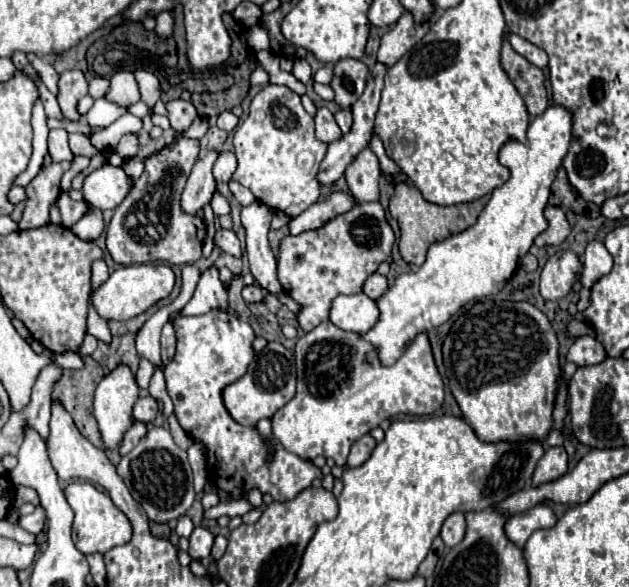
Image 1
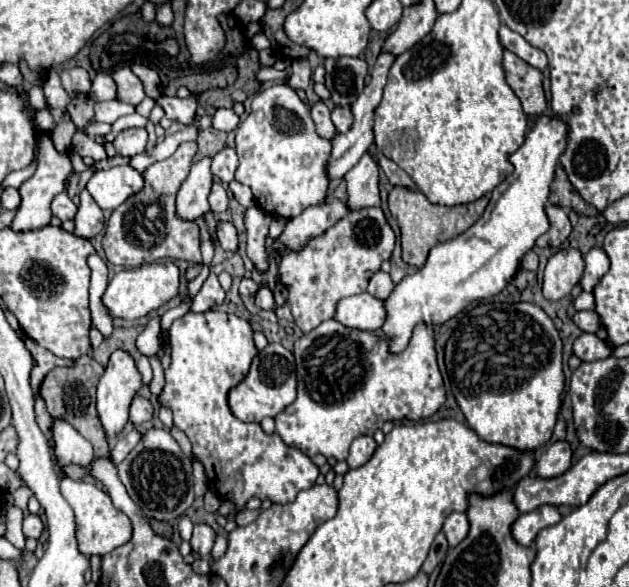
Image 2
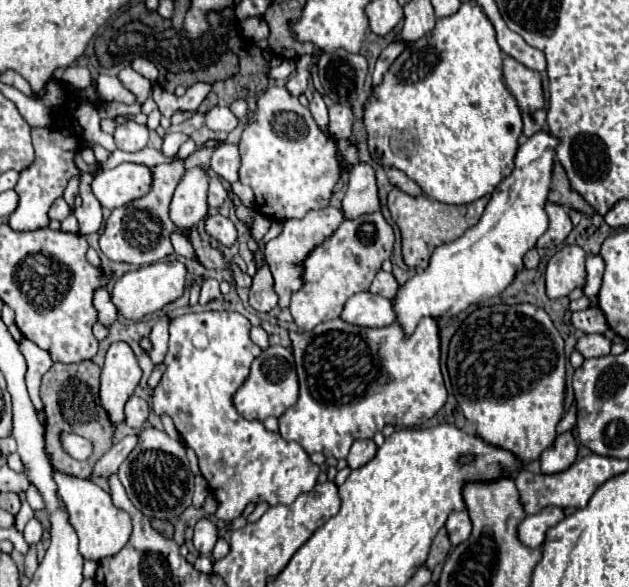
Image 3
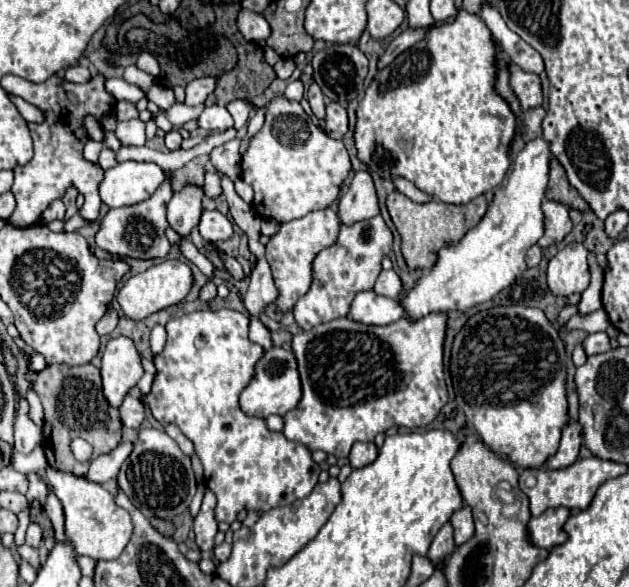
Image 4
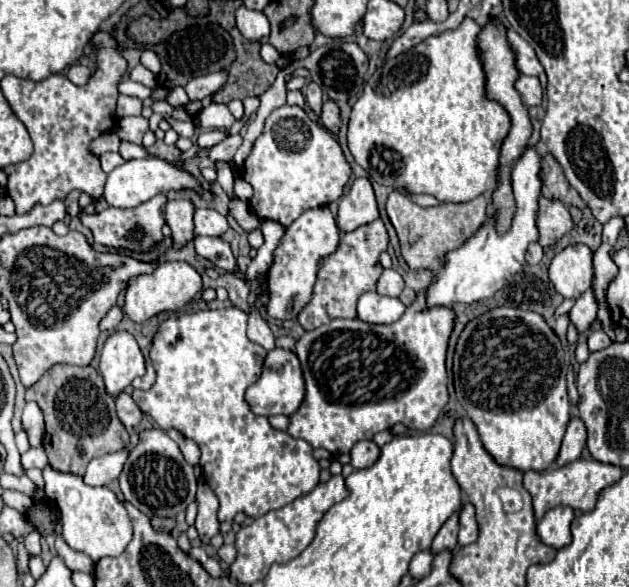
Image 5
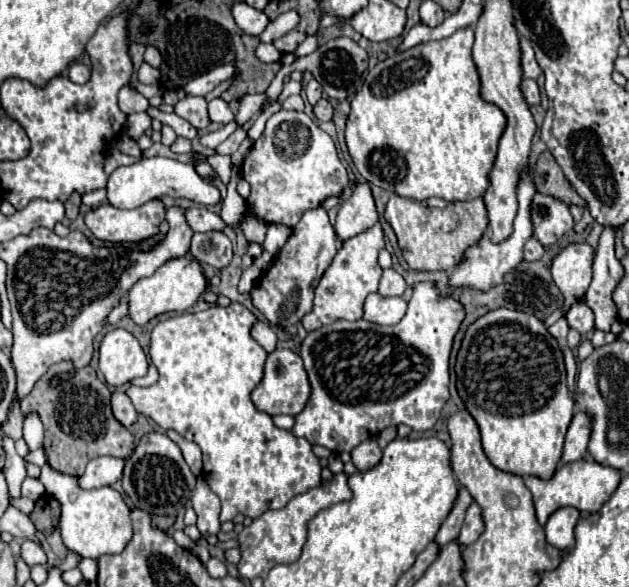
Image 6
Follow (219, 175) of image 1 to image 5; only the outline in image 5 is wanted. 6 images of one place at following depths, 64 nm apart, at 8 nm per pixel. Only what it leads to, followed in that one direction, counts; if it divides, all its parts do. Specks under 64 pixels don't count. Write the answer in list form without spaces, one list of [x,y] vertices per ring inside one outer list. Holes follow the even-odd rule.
[[[236,134],[236,136],[228,136],[226,140],[222,140],[220,144],[216,144],[214,148],[210,148],[208,152],[208,158],[212,162],[224,162],[232,168],[232,172],[236,172],[236,166],[234,166],[234,154],[238,150],[238,146],[242,144],[242,136]]]

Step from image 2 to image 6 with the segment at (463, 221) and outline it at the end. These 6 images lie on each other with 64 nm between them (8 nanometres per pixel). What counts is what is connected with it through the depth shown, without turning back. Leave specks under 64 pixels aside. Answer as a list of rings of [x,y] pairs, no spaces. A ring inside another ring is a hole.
[[[392,194],[386,204],[384,218],[394,228],[402,256],[412,270],[448,272],[448,268],[456,264],[456,256],[460,256],[460,252],[464,252],[468,244],[476,244],[476,240],[480,240],[480,236],[484,236],[488,228],[488,216],[482,198],[468,202],[454,202],[448,204],[446,208],[430,208],[424,206],[422,202]]]

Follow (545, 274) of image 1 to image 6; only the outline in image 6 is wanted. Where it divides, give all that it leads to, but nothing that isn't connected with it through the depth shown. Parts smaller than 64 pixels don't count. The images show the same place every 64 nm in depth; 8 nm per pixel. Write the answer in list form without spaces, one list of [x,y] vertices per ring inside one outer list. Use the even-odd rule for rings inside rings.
[[[568,244],[552,262],[552,280],[564,294],[564,312],[570,310],[588,290],[592,280],[594,248],[588,244]]]

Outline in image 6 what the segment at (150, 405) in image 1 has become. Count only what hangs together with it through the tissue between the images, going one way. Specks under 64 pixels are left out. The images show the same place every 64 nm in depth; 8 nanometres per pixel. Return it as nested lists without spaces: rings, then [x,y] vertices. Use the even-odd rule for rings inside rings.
[[[114,390],[112,392],[112,412],[116,416],[116,420],[120,424],[124,424],[126,428],[132,426],[138,420],[138,412],[132,406],[132,400],[126,396],[126,392],[122,390]]]

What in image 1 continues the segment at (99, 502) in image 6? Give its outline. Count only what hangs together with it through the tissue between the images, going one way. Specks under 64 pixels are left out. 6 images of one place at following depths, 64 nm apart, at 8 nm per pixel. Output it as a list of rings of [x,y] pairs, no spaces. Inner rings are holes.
[[[74,482],[68,484],[66,490],[66,500],[70,504],[70,508],[74,510],[74,524],[72,524],[72,540],[76,544],[76,548],[84,554],[92,554],[92,552],[108,552],[114,546],[126,544],[132,538],[132,526],[126,518],[126,514],[114,506],[114,502],[110,500],[110,496],[102,490],[98,490],[94,484],[90,482]]]

